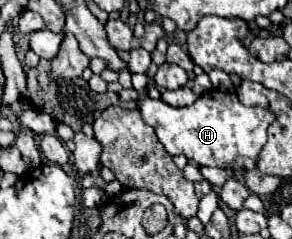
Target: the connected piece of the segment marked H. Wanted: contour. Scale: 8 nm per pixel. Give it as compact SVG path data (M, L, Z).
M207 91L189 107L171 107L161 99L139 99L139 111L149 123L169 155L185 155L197 165L223 169L251 169L255 157L267 141L267 127L273 119L271 111L263 107L245 107L237 95L223 91Z

